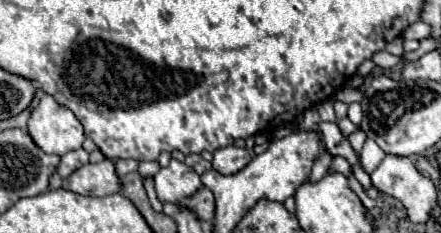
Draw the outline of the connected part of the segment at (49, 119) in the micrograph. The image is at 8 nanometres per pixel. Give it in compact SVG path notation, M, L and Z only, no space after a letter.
M51 95L41 97L27 121L27 131L41 151L55 155L79 149L85 139L83 127L75 115L61 107Z

